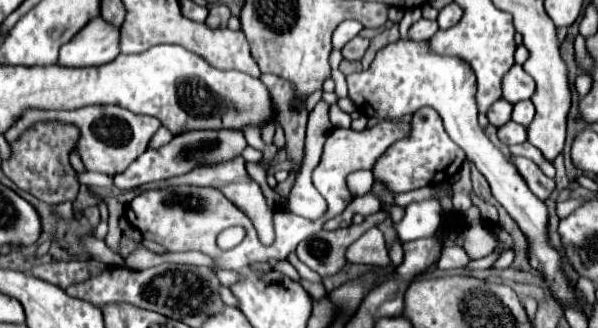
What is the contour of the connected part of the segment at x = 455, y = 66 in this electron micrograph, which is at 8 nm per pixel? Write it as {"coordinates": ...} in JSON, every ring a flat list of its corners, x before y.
{"coordinates":[[399,39,378,50,374,62,368,70,346,76,348,80,348,98,364,116,378,118,402,118,412,116,418,108,434,108,448,132,448,136,466,152,466,156,476,164,476,168,486,176,492,196,508,210,508,214,518,222,522,232,530,240,530,264,540,270,550,290,562,300,562,306,574,300,574,290,568,286,568,280,560,268,560,254,548,244,546,222,548,210,542,200,538,200,524,178,518,174,516,166,502,156,502,152,486,138,484,130,478,124,478,106,474,100,476,94,476,76,468,64,458,56,438,56,428,42,414,42]]}

